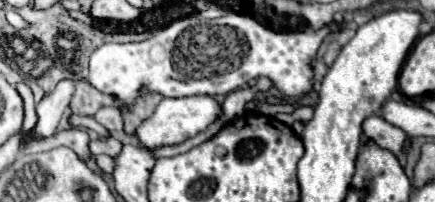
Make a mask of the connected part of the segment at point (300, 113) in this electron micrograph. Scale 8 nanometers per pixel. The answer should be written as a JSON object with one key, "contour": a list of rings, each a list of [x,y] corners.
{"contour":[[[300,106],[300,108],[296,108],[294,110],[294,114],[290,114],[290,116],[286,116],[286,114],[280,114],[278,116],[278,120],[282,120],[282,122],[286,122],[288,126],[292,126],[292,122],[296,122],[296,120],[310,120],[314,116],[314,110],[310,108],[310,106]]]}

